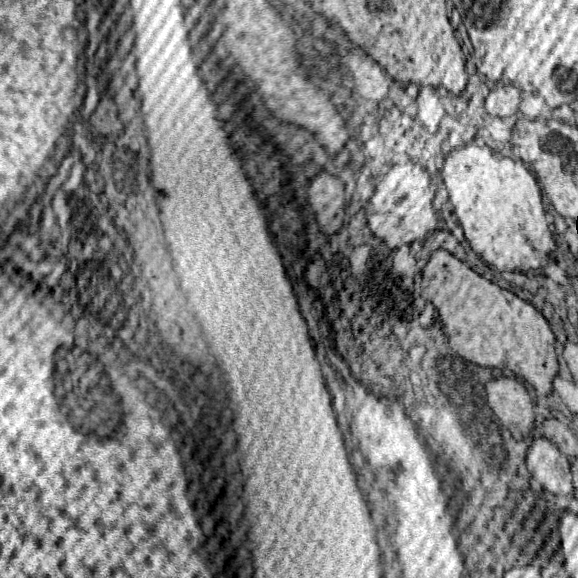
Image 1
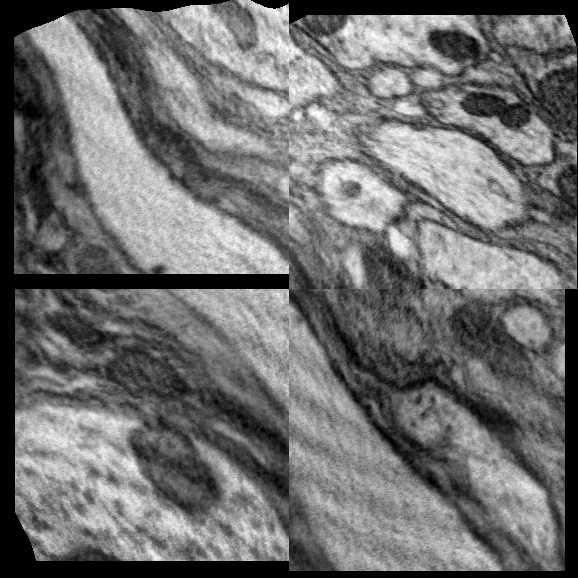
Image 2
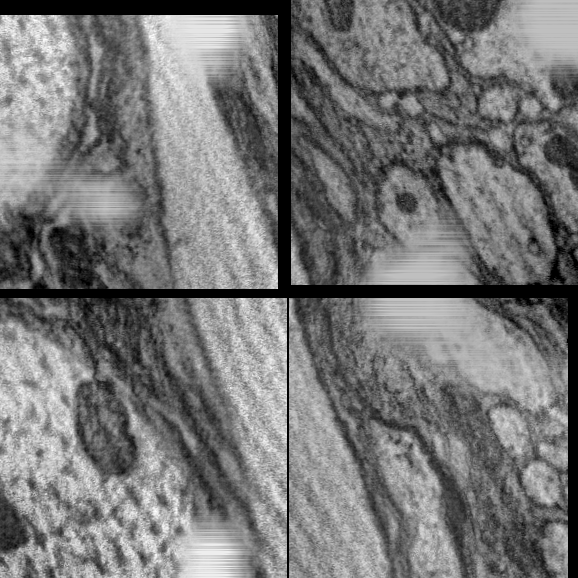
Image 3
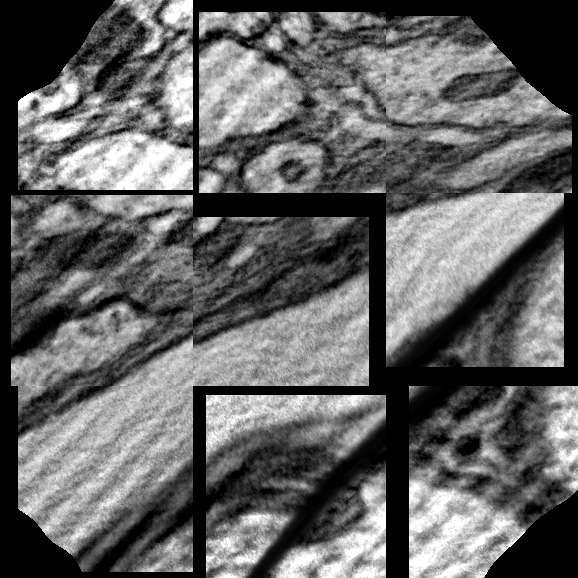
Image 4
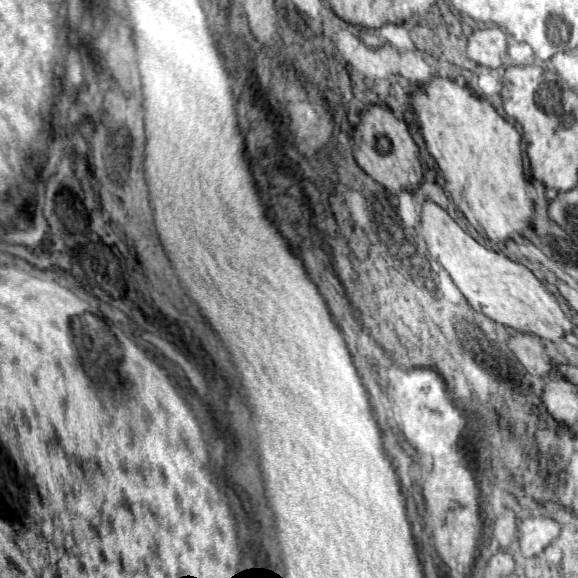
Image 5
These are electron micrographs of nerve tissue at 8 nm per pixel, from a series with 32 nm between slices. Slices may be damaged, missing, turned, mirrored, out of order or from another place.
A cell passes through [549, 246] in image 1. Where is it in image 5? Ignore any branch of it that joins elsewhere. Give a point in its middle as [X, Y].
[479, 159]

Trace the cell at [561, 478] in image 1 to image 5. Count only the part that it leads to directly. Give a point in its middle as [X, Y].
[562, 399]

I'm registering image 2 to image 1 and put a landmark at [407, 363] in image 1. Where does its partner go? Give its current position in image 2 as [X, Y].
[430, 336]

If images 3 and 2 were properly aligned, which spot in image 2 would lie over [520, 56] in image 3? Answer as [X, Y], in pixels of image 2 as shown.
[387, 38]

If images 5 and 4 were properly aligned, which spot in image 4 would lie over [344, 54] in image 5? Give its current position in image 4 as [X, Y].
[385, 139]

